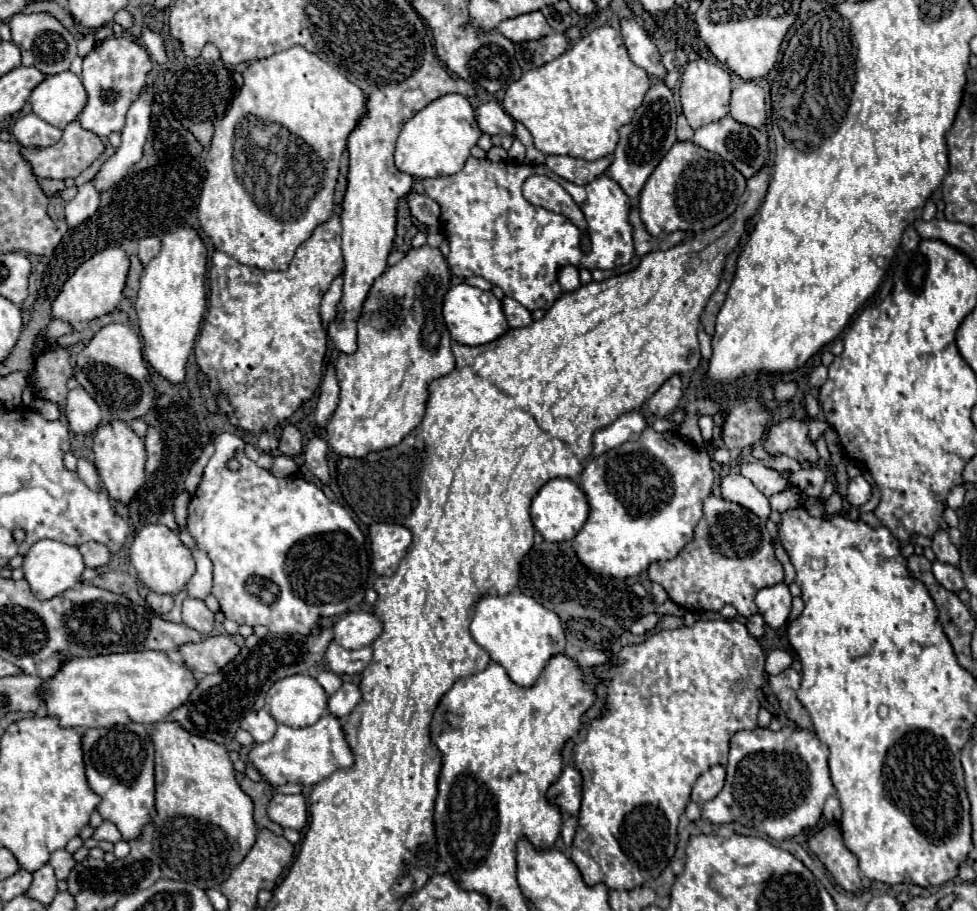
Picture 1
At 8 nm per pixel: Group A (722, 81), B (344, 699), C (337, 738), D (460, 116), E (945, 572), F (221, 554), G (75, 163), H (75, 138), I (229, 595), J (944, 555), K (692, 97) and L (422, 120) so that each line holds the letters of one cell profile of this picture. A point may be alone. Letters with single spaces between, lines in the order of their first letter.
A K
B
C
D L
E
F I
G H
J

